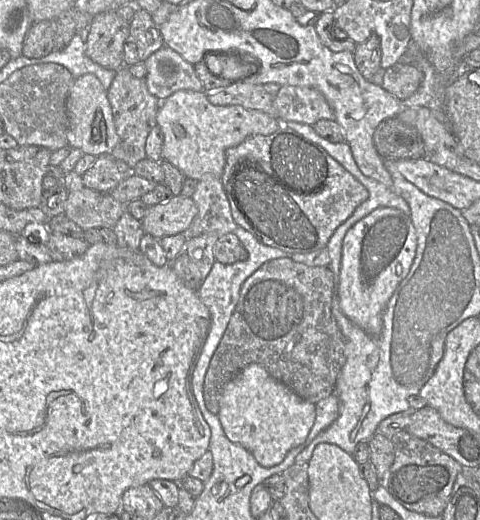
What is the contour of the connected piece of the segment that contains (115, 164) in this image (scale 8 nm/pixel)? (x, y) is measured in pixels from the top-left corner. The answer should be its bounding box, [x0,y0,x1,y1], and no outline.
[81,155,132,193]

